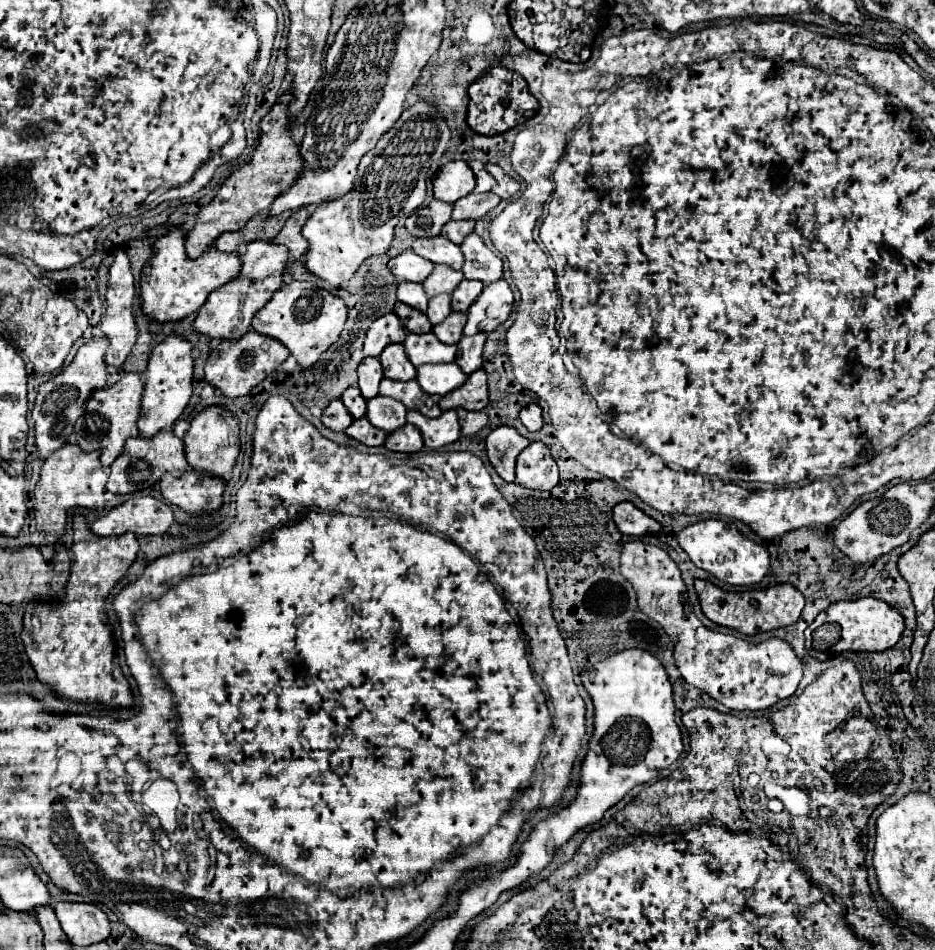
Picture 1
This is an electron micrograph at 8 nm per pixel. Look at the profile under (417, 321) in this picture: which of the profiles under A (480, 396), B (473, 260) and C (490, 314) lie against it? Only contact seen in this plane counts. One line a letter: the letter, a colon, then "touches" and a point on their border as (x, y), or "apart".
A: apart
B: apart
C: apart

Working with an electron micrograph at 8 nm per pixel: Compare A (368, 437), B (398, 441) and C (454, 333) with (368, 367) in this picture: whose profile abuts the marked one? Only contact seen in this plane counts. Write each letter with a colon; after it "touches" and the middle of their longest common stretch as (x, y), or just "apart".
A: apart
B: apart
C: apart

